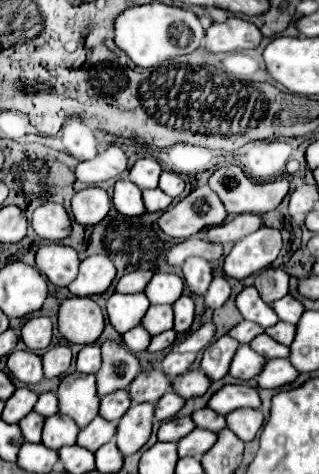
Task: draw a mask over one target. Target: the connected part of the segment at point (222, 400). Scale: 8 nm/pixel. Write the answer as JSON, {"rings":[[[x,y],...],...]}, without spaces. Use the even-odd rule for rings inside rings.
{"rings":[[[242,383],[224,385],[210,397],[208,407],[220,415],[226,415],[238,407],[260,407],[260,397],[254,387],[248,387]]]}

